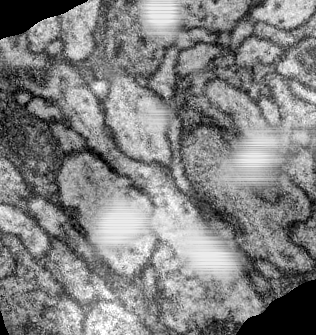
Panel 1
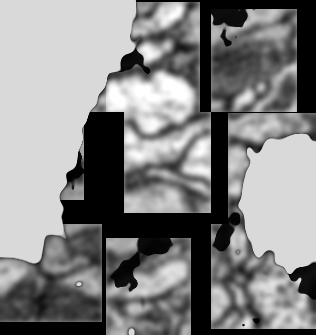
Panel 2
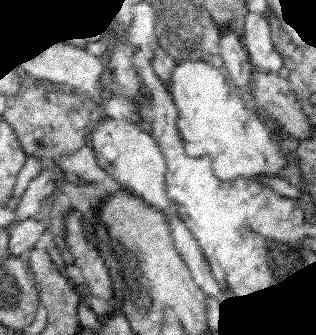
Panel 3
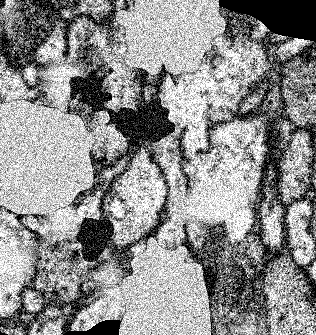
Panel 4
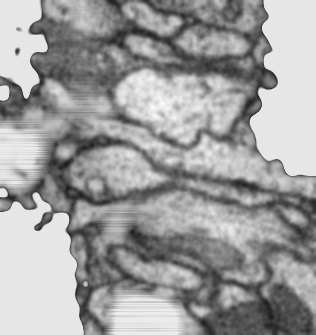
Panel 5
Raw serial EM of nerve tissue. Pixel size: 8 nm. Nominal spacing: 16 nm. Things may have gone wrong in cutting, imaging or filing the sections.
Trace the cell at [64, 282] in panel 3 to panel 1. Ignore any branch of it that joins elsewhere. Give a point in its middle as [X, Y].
[296, 113]

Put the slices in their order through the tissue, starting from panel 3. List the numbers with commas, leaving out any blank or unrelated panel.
3, 5, 4, 1, 2

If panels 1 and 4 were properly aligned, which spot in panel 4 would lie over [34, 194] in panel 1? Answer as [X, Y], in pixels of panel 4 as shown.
[267, 247]

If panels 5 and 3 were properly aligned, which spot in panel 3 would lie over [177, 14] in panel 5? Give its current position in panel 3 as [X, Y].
[280, 60]

